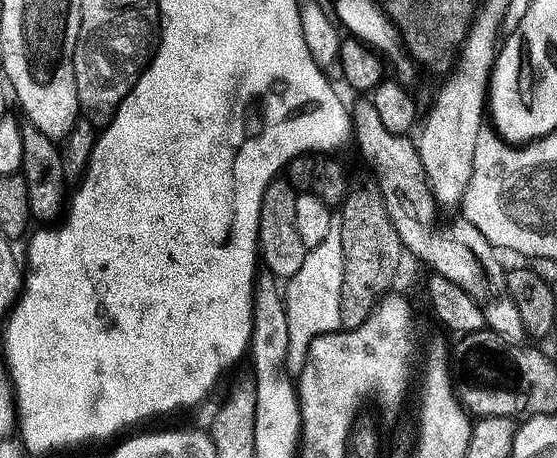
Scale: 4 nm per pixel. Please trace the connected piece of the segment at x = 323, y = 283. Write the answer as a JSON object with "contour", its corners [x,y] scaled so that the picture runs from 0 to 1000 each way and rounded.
{"contour":[[[610,469],[594,480],[587,524],[575,539],[557,544],[540,594],[517,614],[512,657],[519,707],[515,810],[537,825],[548,806],[557,755],[573,736],[598,731],[614,718],[614,611],[619,596],[619,531]]]}

